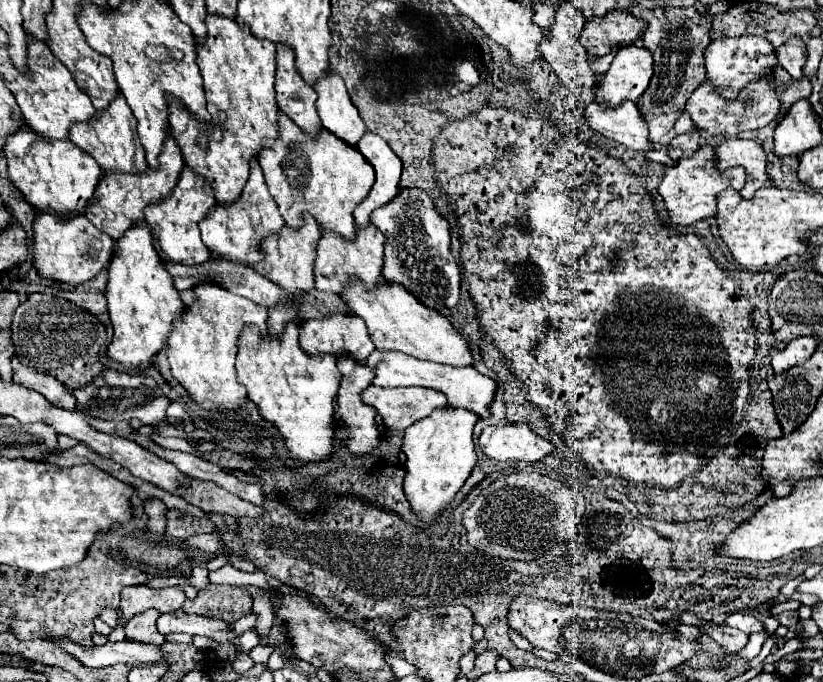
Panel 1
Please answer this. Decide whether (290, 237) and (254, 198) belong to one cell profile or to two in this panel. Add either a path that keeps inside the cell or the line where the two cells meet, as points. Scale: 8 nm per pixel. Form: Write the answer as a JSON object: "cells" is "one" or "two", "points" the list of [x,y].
{"cells":"two","points":[[252,267],[254,263],[262,260],[259,244],[270,235],[278,235],[279,230],[286,223]]}

